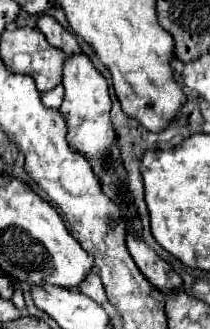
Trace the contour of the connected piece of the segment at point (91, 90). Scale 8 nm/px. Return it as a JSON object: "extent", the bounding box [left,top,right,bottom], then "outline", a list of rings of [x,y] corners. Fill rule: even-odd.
{"extent":[59,52,117,162],"outline":[[[81,52],[81,54],[69,56],[65,60],[63,86],[65,86],[65,98],[63,98],[63,104],[59,110],[65,116],[67,126],[69,126],[69,132],[67,132],[69,144],[77,152],[81,152],[85,158],[91,158],[95,162],[105,162],[107,156],[111,154],[113,138],[117,136],[113,130],[113,124],[109,120],[111,98],[109,98],[105,76],[99,70],[95,70],[91,58]]]}

